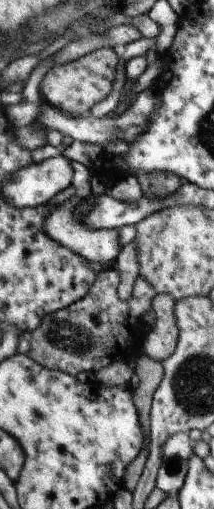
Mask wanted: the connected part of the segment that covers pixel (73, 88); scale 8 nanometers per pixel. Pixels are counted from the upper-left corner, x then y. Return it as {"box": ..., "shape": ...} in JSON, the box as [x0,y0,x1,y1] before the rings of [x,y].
{"box":[39,47,117,118],"shape":[[[105,47],[89,52],[75,62],[55,66],[39,82],[41,98],[44,101],[47,100],[53,108],[57,108],[73,118],[87,118],[90,115],[89,110],[95,102],[103,100],[111,92],[109,88],[112,88],[115,70],[117,70],[115,69],[117,59],[117,51],[111,47]]]}

